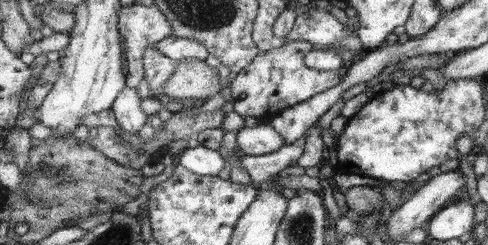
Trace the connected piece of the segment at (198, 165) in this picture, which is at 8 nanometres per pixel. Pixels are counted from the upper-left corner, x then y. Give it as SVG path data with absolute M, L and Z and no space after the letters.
M198 145L181 151L180 165L199 175L217 175L225 160L218 150Z

